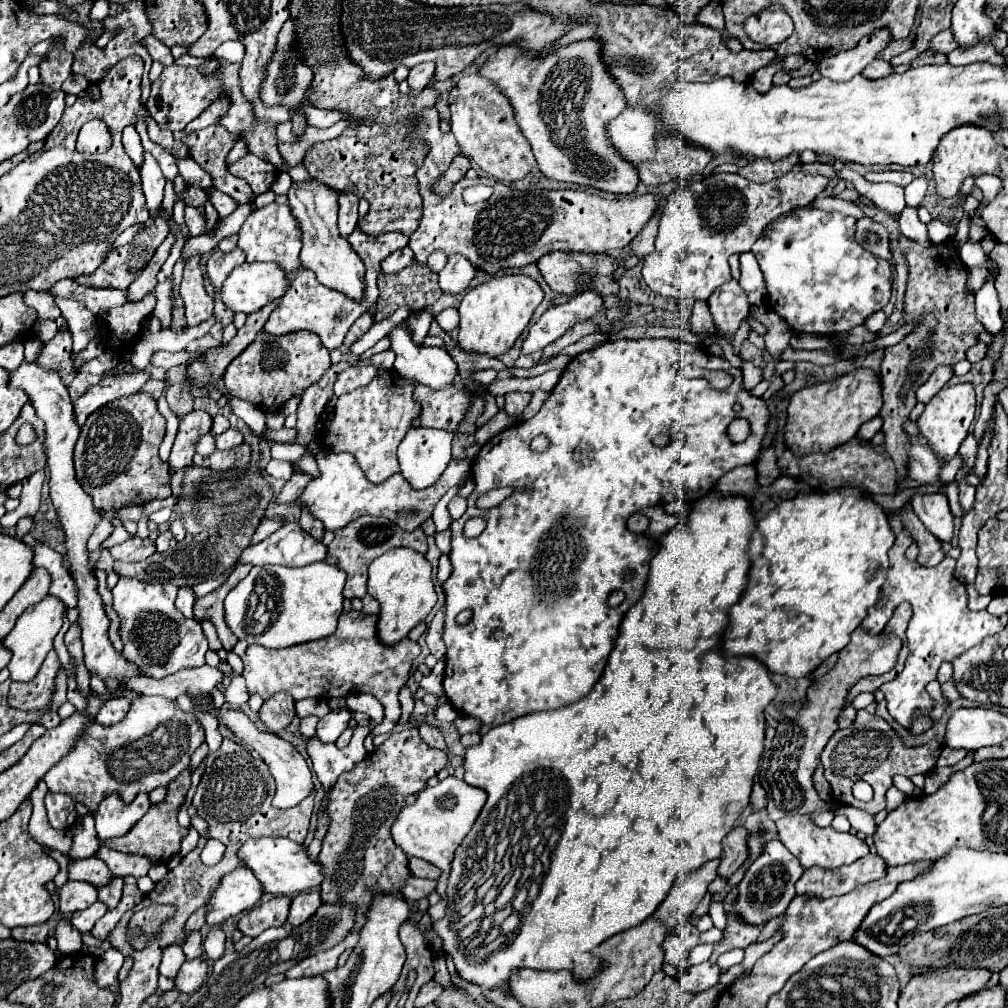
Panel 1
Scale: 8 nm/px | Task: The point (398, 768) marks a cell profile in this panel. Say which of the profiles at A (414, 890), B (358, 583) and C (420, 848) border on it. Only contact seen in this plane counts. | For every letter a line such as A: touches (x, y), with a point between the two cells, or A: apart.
A: touches (402, 886)
B: apart
C: touches (392, 836)

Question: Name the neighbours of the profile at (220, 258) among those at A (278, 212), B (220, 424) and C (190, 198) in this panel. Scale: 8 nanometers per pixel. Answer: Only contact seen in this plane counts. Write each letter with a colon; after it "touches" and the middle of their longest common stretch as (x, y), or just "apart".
A: touches (243, 252)
B: apart
C: apart

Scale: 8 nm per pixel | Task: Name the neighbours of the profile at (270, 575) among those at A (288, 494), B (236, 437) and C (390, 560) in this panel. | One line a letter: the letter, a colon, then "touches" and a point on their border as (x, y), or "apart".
A: apart
B: apart
C: apart

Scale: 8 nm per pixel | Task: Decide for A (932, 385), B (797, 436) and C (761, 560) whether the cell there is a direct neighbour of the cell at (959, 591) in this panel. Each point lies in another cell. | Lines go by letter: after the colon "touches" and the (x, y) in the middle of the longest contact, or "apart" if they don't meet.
A: apart
B: apart
C: touches (887, 569)

